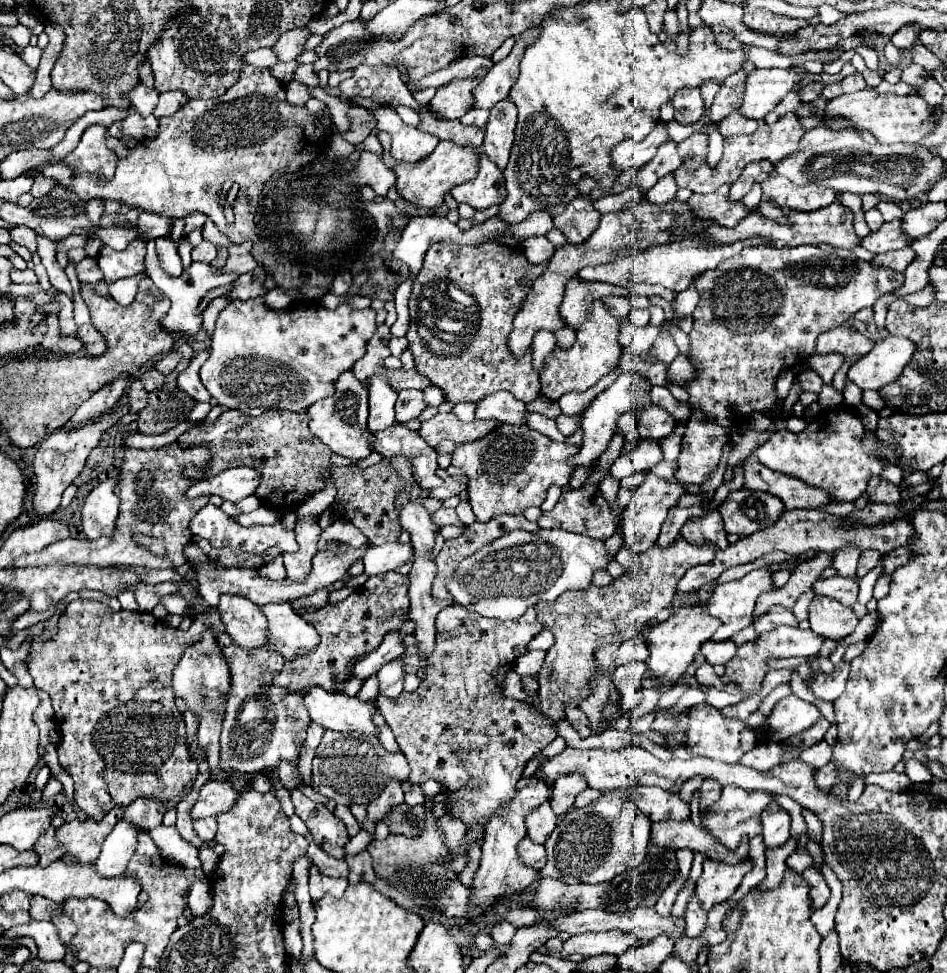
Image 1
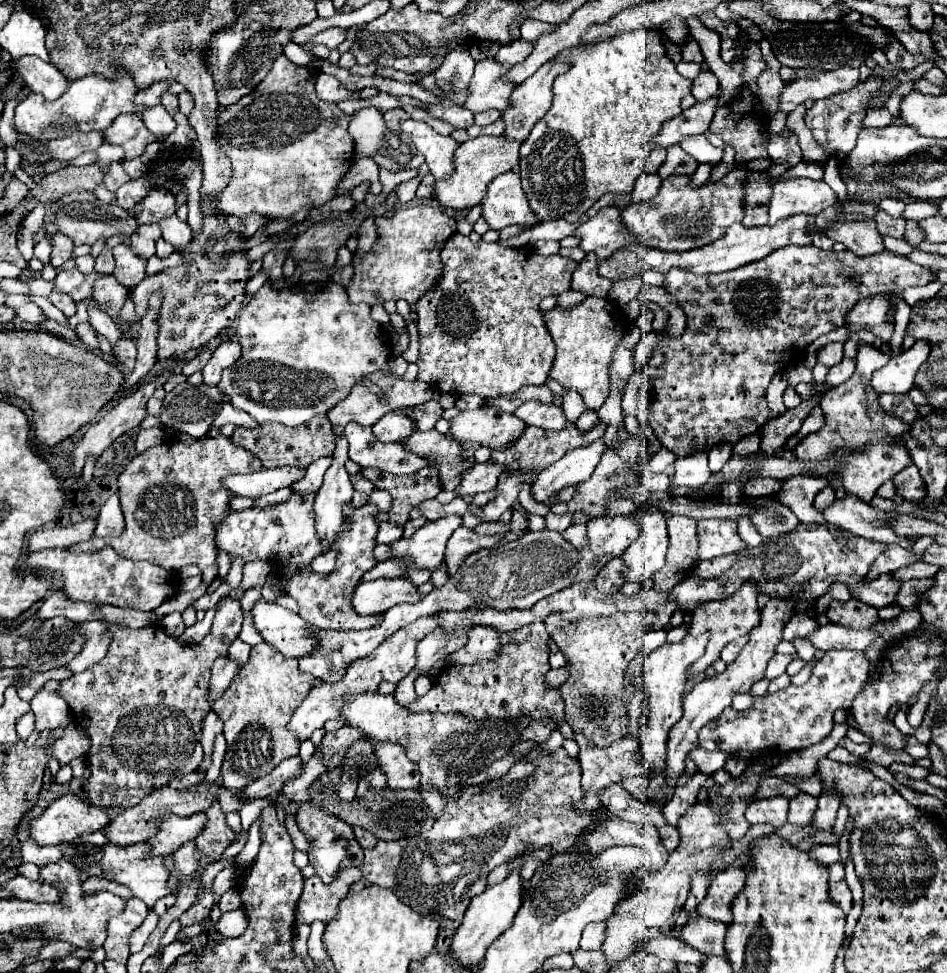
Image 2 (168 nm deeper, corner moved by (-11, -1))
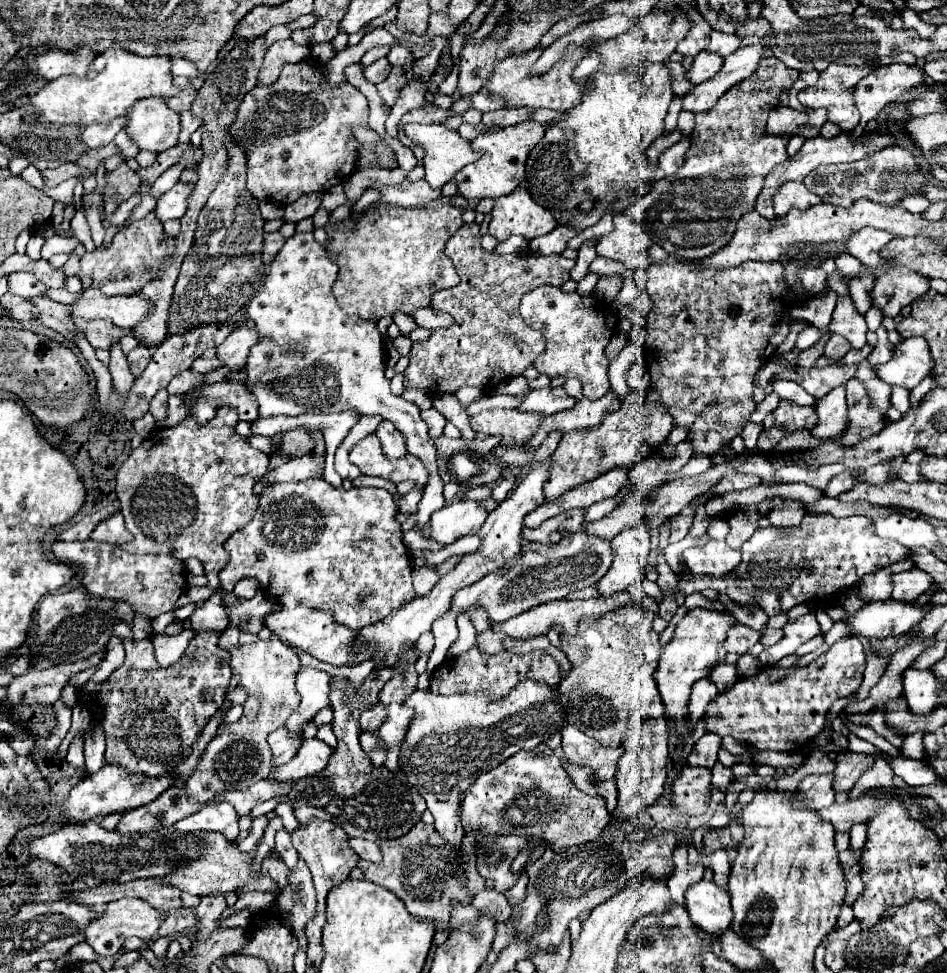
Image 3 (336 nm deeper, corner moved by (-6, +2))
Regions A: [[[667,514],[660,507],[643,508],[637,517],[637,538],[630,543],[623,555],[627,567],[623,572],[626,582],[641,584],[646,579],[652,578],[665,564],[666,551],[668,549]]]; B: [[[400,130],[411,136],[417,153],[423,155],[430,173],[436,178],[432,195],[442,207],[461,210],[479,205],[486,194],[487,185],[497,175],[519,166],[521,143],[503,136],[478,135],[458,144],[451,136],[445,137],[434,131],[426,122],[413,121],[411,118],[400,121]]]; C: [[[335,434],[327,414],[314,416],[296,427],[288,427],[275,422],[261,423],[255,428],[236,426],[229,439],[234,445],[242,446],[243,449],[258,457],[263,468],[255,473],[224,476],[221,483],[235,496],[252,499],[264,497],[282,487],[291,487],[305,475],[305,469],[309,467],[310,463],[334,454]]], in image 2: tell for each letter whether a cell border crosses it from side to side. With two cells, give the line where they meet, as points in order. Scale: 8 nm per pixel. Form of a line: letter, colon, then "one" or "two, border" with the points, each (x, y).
A: one
B: two, border (459, 144), (452, 153), (452, 172), (436, 180)
C: two, border (263, 468), (288, 465), (301, 467), (304, 470)

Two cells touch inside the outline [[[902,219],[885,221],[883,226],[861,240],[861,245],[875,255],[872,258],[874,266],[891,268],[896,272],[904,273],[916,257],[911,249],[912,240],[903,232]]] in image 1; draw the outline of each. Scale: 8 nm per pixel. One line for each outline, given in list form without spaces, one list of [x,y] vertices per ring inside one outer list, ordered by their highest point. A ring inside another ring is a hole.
[[[901,218],[890,220],[890,222],[885,221],[879,230],[863,238],[860,246],[876,255],[911,245],[912,240],[903,232],[901,224]]]
[[[908,245],[899,250],[876,254],[872,258],[872,263],[874,263],[874,266],[891,268],[891,270],[896,270],[896,272],[904,273],[907,266],[911,265],[915,257],[915,251],[911,249],[911,245]]]

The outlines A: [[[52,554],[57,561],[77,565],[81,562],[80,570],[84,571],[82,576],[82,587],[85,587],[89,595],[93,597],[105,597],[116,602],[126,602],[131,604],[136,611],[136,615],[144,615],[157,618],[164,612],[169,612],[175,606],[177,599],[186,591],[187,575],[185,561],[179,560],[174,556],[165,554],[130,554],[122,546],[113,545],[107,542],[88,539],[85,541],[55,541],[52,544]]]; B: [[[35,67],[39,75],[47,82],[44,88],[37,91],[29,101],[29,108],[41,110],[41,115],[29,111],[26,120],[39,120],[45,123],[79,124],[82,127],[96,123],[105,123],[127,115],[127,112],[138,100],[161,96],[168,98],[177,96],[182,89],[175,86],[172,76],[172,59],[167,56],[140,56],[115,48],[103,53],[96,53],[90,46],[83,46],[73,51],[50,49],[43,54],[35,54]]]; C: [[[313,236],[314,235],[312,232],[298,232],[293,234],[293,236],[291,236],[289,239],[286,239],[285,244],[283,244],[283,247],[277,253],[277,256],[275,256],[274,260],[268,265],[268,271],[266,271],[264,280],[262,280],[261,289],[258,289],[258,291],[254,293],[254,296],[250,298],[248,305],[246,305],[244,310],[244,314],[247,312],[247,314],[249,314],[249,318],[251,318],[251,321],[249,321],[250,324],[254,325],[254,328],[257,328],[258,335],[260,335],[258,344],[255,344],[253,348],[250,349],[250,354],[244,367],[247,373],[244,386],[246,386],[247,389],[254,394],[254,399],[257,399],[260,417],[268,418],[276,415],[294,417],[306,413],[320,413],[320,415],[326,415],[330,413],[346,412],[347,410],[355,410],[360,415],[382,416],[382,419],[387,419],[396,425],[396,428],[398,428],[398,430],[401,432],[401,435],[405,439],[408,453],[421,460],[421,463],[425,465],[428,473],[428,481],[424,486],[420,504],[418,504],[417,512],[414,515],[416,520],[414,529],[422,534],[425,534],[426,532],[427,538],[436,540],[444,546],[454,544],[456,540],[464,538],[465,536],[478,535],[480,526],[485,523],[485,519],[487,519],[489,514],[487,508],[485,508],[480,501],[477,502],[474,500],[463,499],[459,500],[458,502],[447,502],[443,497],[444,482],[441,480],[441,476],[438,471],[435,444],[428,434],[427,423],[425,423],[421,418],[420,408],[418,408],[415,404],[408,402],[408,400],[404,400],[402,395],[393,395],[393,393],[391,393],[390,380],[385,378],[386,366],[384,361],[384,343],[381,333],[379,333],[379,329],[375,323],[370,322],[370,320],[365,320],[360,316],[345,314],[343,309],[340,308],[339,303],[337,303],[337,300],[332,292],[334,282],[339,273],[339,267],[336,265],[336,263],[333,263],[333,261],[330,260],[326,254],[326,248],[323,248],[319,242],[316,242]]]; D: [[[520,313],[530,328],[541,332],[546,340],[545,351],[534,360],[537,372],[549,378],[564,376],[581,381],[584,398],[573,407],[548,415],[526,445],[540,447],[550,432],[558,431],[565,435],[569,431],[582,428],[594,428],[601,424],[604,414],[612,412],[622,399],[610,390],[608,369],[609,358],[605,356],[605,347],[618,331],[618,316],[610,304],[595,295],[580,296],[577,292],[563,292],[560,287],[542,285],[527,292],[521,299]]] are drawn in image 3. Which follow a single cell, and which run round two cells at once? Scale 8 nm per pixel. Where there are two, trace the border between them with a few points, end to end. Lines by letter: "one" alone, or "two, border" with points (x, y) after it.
A: one
B: two, border (98, 53), (82, 76), (73, 74), (63, 75), (47, 82)
C: two, border (447, 502), (430, 517), (426, 532)
D: two, border (609, 388), (603, 395), (595, 399), (584, 398)

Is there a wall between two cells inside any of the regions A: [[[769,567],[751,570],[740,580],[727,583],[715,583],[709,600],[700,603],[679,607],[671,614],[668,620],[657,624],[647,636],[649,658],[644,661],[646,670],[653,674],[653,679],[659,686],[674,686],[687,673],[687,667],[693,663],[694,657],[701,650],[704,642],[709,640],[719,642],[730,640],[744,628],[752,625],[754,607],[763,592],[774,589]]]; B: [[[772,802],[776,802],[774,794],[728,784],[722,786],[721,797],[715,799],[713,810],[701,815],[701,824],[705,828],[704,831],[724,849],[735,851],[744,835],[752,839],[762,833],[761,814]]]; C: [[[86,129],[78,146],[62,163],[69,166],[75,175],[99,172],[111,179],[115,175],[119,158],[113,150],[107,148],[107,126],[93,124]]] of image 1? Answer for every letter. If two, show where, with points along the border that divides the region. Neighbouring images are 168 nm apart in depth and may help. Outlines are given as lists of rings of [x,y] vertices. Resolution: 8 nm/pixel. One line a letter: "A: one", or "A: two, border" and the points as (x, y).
A: two, border (705, 600), (703, 603), (704, 610), (719, 621), (719, 626), (712, 633), (710, 639)
B: one
C: one

